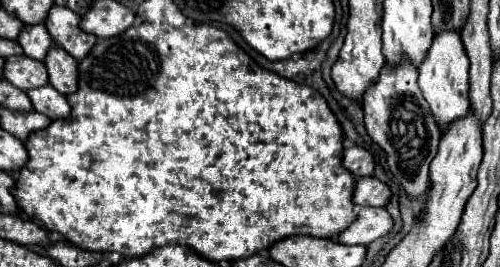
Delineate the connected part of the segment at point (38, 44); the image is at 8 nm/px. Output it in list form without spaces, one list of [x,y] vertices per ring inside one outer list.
[[[26,25],[18,37],[18,43],[22,45],[24,53],[28,57],[34,57],[38,61],[44,61],[54,41],[50,39],[50,33],[46,31],[46,25]]]

